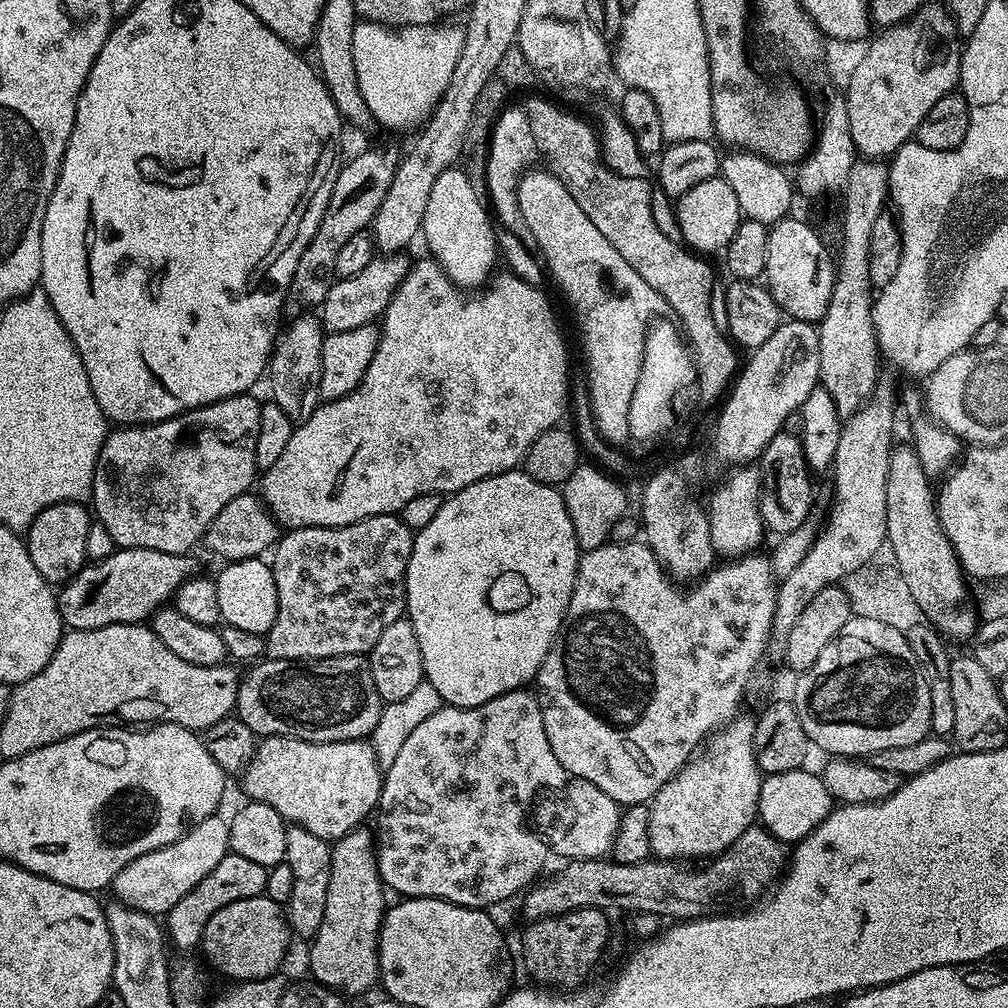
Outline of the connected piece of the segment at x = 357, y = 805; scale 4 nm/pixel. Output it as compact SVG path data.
M266 736L257 743L256 753L244 769L242 779L242 792L249 801L278 810L278 814L289 825L310 830L310 834L318 834L318 838L329 842L338 841L347 832L361 827L365 823L364 819L377 811L380 788L384 785L376 751L367 739L315 744L293 736Z

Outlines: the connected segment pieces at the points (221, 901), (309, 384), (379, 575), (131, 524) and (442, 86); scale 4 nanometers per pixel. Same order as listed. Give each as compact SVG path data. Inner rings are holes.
M224 856L222 862L218 862L218 866L214 866L214 870L210 870L210 874L206 874L206 878L202 878L202 882L198 882L198 886L194 886L194 890L190 890L190 894L181 898L166 914L166 932L171 943L173 940L180 948L192 948L195 944L197 947L204 939L206 922L210 922L222 906L230 906L230 902L261 895L267 877L268 869L258 866L258 862L250 862L250 858Z
M301 314L291 321L292 325L277 339L270 357L270 376L272 372L271 399L294 422L308 420L318 407L320 390L320 371L322 370L322 346L325 331L321 321L312 314Z
M396 514L371 516L346 526L337 528L293 528L285 531L274 545L270 563L274 574L274 586L278 586L278 618L274 618L274 626L266 634L266 656L269 660L321 660L335 656L364 656L371 653L372 648L382 638L382 630L390 626L390 622L401 619L405 615L404 575L410 562L413 529L407 528L403 520Z
M252 394L242 396L231 396L225 400L219 400L213 404L207 404L201 408L192 408L180 416L172 416L169 420L159 420L156 424L137 424L135 426L120 426L109 431L104 438L104 445L98 454L98 462L94 470L94 482L92 483L92 498L90 501L91 511L95 519L106 530L110 530L110 538L114 538L117 548L149 548L150 550L162 550L162 554L189 555L192 547L199 545L205 537L205 532L211 523L221 514L222 508L228 502L238 498L239 495L247 493L253 487L258 476L256 467L256 455L254 446L258 442L258 426L260 425L259 399L255 400Z
M360 22L354 30L354 68L372 119L388 128L420 126L440 101L464 49L465 29L444 26L385 26Z

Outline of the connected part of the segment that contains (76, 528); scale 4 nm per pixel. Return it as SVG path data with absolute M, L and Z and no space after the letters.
M58 502L46 506L38 518L26 529L26 543L30 562L38 569L38 574L53 586L63 586L84 569L88 560L86 554L86 534L94 522L89 509L84 504Z

